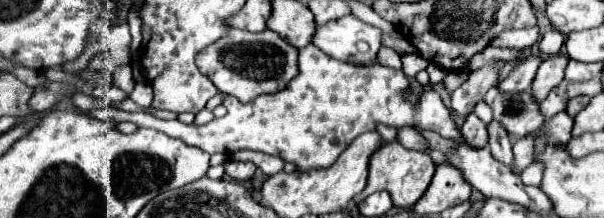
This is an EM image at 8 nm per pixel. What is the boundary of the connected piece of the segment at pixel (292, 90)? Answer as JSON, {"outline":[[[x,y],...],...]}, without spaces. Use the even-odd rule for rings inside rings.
{"outline":[[[307,46],[299,50],[299,76],[293,78],[283,92],[257,96],[249,104],[241,104],[235,96],[225,96],[223,106],[227,106],[227,114],[205,126],[183,124],[179,120],[159,120],[145,112],[123,112],[113,106],[91,110],[87,116],[107,122],[133,122],[139,128],[153,128],[209,154],[259,150],[295,164],[301,172],[311,168],[329,168],[359,134],[375,130],[377,124],[393,128],[419,126],[421,130],[431,130],[439,136],[463,142],[451,110],[441,102],[435,90],[421,92],[417,104],[411,104],[405,98],[409,92],[411,82],[403,70],[383,66],[377,58],[371,64],[359,66],[333,60],[319,48]]]}

